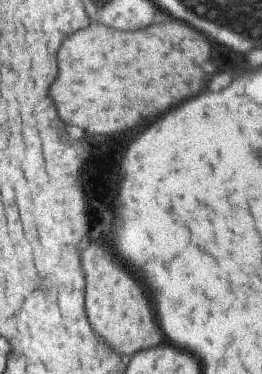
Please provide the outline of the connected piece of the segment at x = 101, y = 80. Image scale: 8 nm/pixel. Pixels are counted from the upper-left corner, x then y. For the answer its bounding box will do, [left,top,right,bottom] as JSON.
[47,20,209,134]

